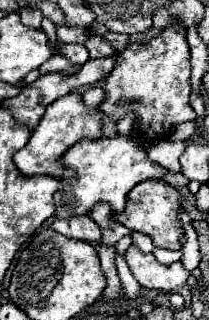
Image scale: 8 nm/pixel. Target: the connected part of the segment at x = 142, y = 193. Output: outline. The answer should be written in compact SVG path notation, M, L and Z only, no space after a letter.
M146 181L140 183L138 187L134 187L134 191L130 191L128 201L126 201L126 209L122 213L116 213L114 217L124 223L130 231L142 231L146 235L150 235L154 239L156 247L164 247L164 249L178 249L180 247L180 235L184 233L182 223L178 219L182 211L180 205L180 195L174 187L170 187L166 181Z

